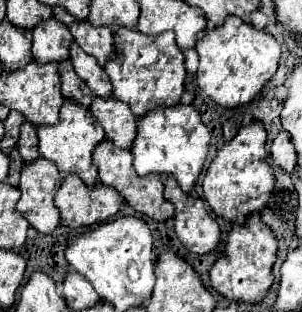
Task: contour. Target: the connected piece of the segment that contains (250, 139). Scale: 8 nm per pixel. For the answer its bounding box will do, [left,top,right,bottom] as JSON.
[203,119,275,223]

